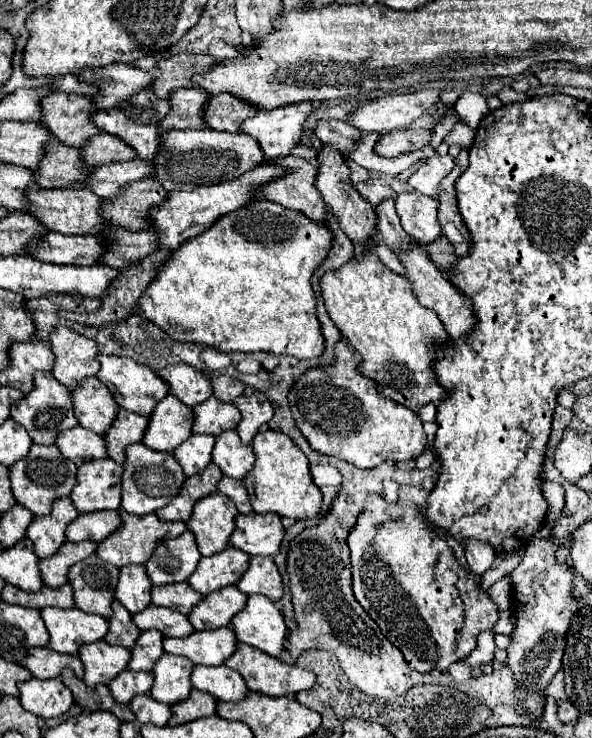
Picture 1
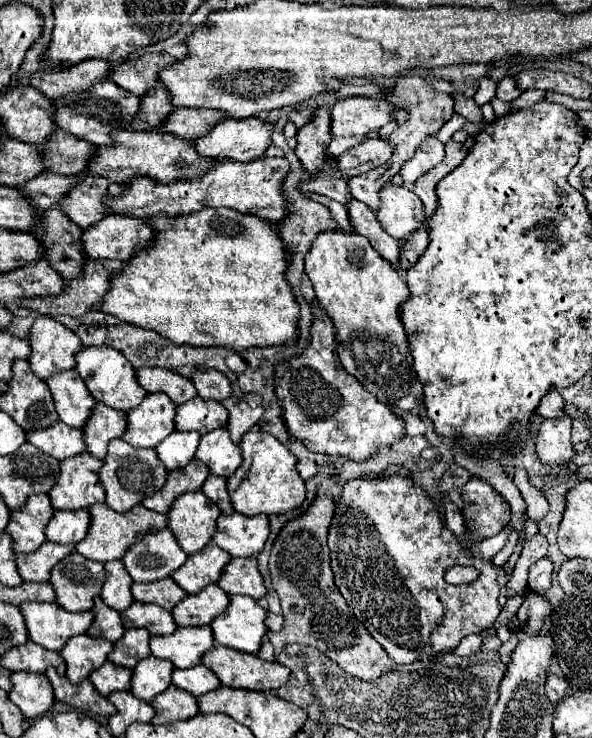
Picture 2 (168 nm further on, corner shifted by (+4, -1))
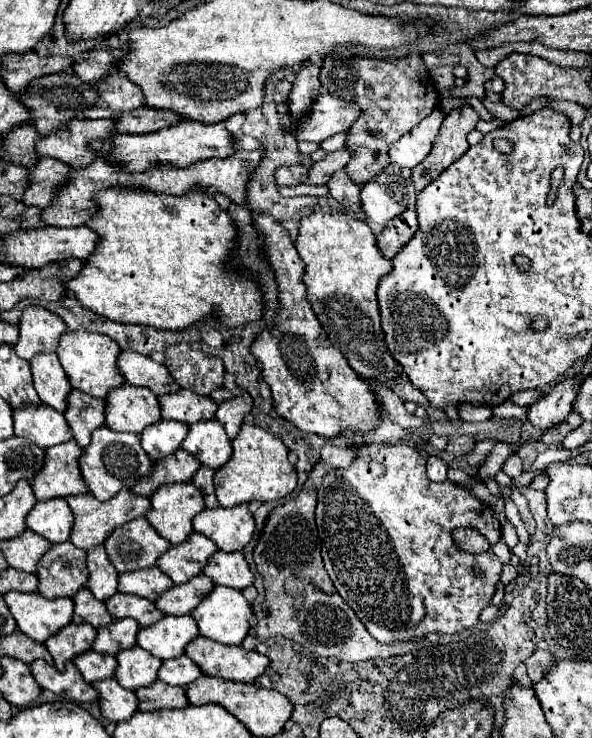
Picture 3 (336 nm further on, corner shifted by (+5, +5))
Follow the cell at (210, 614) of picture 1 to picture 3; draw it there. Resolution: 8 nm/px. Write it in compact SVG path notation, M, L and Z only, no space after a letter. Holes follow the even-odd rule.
M199 574L193 580L173 586L165 594L161 594L155 604L163 614L185 616L185 614L191 614L195 610L195 606L199 606L199 602L213 588L215 588L215 584L211 582L211 578L207 578L205 574Z

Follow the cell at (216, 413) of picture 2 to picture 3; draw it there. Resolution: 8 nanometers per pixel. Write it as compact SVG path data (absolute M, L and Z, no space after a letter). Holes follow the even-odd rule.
M179 390L175 394L159 396L161 416L169 420L177 420L183 424L203 422L215 418L217 402L211 396L197 396L191 390Z

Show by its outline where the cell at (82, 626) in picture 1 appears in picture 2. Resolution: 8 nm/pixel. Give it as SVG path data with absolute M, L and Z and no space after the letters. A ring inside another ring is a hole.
M26 602L20 604L20 612L28 628L28 638L56 652L68 638L86 634L92 624L92 612L66 612L56 602Z

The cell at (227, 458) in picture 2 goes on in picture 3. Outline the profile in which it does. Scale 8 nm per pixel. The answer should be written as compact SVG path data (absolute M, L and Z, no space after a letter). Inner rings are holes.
M205 420L189 426L189 434L181 448L191 452L203 466L219 470L231 458L231 440L223 426L215 420Z

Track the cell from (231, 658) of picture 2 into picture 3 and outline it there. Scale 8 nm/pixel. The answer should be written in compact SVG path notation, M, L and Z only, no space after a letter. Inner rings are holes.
M199 636L185 648L185 654L207 676L217 676L235 682L255 682L269 666L269 658L259 652L249 652L241 646L227 646L205 636Z

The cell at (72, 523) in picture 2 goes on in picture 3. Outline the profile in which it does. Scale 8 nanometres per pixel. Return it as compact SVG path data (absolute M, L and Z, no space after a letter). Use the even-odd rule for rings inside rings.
M53 498L35 504L35 508L27 516L27 528L59 544L69 540L73 518L75 516L69 504L63 498Z

